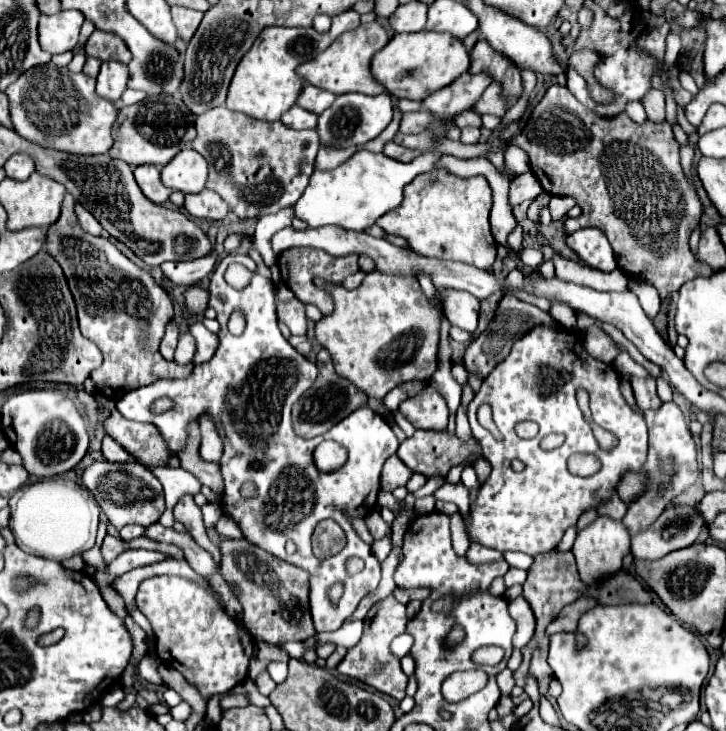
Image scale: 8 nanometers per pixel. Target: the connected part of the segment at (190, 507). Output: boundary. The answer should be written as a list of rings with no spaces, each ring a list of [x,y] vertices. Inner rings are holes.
[[[184,495],[184,497],[176,503],[176,507],[174,507],[174,519],[180,521],[180,523],[192,533],[194,541],[196,541],[200,547],[204,547],[206,551],[216,549],[216,545],[214,545],[214,543],[208,539],[208,535],[206,535],[206,527],[204,527],[204,523],[202,523],[200,507],[194,503],[192,495]]]

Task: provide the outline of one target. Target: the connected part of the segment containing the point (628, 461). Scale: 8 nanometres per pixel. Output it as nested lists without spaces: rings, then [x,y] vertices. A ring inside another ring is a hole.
[[[534,327],[528,335],[524,335],[520,341],[516,341],[512,345],[512,351],[508,353],[506,359],[502,359],[492,373],[482,381],[480,391],[474,395],[474,399],[468,405],[468,419],[470,419],[470,427],[472,427],[472,435],[480,441],[482,451],[484,451],[484,459],[490,461],[492,465],[492,473],[490,477],[482,483],[480,487],[480,495],[476,499],[476,503],[470,507],[472,513],[472,521],[466,523],[470,541],[478,541],[486,547],[498,549],[498,551],[522,551],[528,555],[536,555],[536,553],[544,553],[554,549],[564,531],[574,525],[580,517],[582,511],[596,507],[602,499],[606,499],[614,489],[618,479],[622,477],[624,471],[638,471],[642,467],[642,463],[646,461],[646,449],[648,449],[648,431],[646,431],[646,423],[642,419],[642,415],[634,413],[628,403],[624,401],[624,397],[620,395],[618,389],[618,373],[606,365],[606,363],[598,363],[596,359],[592,359],[590,355],[586,355],[584,347],[582,347],[582,339],[574,333],[566,333],[564,329],[558,327]],[[578,387],[584,387],[590,395],[590,411],[592,411],[592,421],[598,423],[602,429],[610,429],[610,433],[618,439],[618,445],[610,451],[604,451],[594,433],[592,427],[588,425],[588,421],[584,419],[578,401],[576,401],[576,391]],[[482,403],[490,403],[492,411],[494,411],[494,423],[502,435],[502,439],[494,439],[490,435],[490,431],[486,431],[478,421],[476,421],[476,409]],[[518,421],[536,421],[540,425],[540,433],[534,439],[520,439],[514,433],[514,425]],[[548,433],[562,433],[566,435],[566,441],[562,443],[562,447],[554,449],[554,451],[544,451],[540,449],[540,441],[548,435]],[[574,453],[592,453],[600,459],[602,469],[596,475],[590,477],[576,477],[568,471],[566,461],[570,455]],[[512,459],[520,459],[526,467],[524,471],[516,473],[510,467]]]

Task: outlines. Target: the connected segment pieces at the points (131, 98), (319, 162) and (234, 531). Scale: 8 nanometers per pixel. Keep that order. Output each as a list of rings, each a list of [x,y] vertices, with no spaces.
[[[126,89],[126,91],[124,91],[124,95],[122,95],[122,99],[120,99],[120,105],[128,107],[128,105],[134,105],[134,103],[142,101],[144,97],[146,97],[146,93],[142,93],[142,91],[132,91],[132,89]]]
[[[320,147],[318,157],[316,157],[316,169],[334,169],[338,167],[342,161],[346,161],[350,155],[354,155],[358,151],[358,147],[346,147],[346,149],[328,149],[328,147]]]
[[[228,515],[220,517],[220,521],[216,523],[216,531],[222,537],[228,537],[228,539],[240,539],[242,537],[242,529],[236,527],[236,523],[232,521],[232,517],[228,517]]]

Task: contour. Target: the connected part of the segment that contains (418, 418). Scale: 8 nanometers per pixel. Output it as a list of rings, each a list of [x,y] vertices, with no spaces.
[[[426,385],[418,395],[402,401],[398,409],[416,429],[440,431],[448,425],[448,405],[432,385]]]

